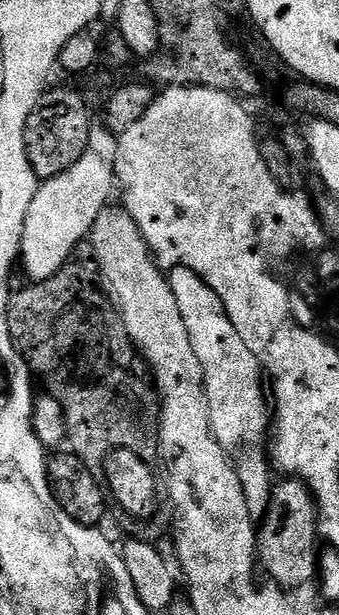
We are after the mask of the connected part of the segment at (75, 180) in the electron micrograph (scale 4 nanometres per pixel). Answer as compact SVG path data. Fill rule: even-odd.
M91 128L84 155L80 155L68 171L60 171L60 175L47 177L39 184L32 207L28 207L28 215L24 219L20 254L20 265L26 268L31 282L43 281L58 273L73 258L70 256L78 241L85 242L89 238L96 215L111 204L113 197L110 196L116 193L114 164L117 146L117 136L109 129Z

